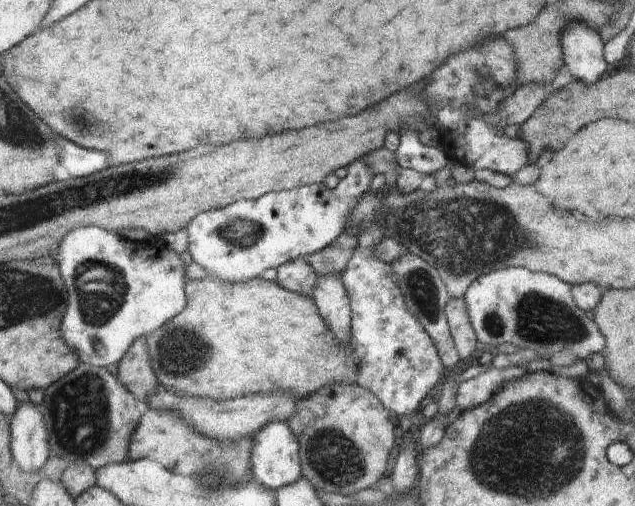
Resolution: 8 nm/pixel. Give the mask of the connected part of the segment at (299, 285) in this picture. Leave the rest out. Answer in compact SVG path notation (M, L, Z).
M299 257L287 261L277 268L277 282L283 289L311 296L317 283L317 275L312 267Z

